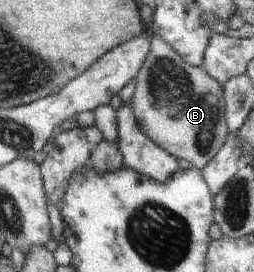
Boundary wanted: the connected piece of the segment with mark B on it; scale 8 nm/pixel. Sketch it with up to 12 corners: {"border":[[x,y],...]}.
{"border":[[160,36],[129,106],[143,134],[204,169],[230,136],[222,86]]}

